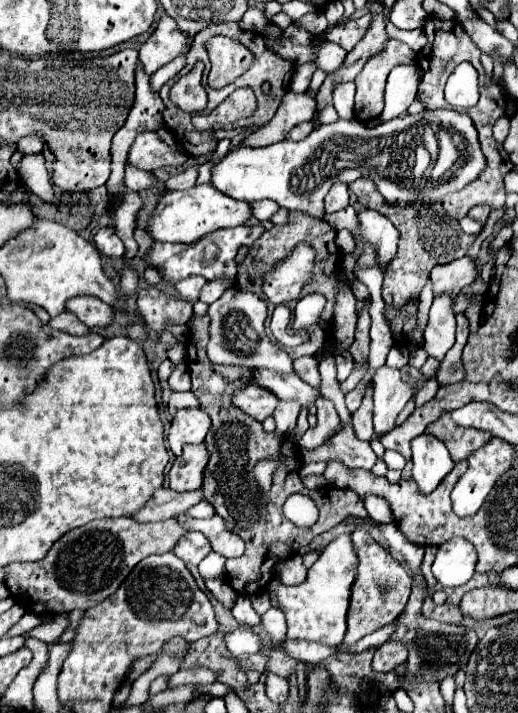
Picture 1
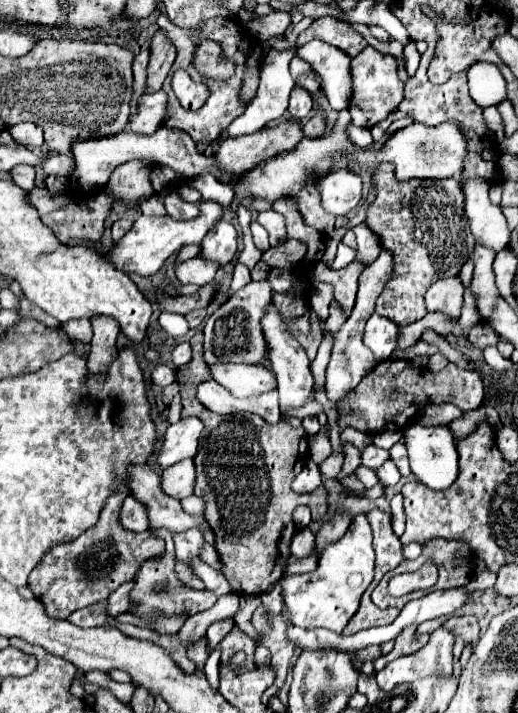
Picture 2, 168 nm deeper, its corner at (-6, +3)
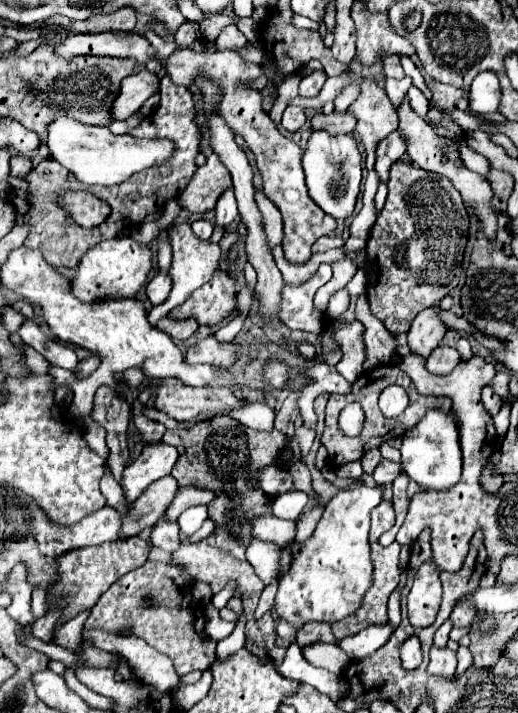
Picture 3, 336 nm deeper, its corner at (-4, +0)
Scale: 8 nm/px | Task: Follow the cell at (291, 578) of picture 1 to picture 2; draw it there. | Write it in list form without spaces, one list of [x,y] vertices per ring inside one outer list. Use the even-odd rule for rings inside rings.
[[[310,529],[298,531],[296,539],[292,539],[292,557],[306,559],[314,549],[314,533]]]

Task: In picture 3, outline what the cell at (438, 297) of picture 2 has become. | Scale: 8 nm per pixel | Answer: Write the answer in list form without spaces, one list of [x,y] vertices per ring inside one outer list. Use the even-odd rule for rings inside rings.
[[[438,306],[422,310],[408,330],[408,348],[422,358],[428,358],[446,334],[446,326],[440,322],[438,312]]]

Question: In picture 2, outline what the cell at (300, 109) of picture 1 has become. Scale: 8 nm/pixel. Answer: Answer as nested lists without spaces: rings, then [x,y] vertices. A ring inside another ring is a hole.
[[[284,121],[250,135],[224,139],[216,151],[216,159],[224,171],[230,175],[240,175],[252,169],[252,165],[260,165],[260,161],[274,157],[284,149],[292,149],[292,145],[296,145],[302,137],[300,121]]]

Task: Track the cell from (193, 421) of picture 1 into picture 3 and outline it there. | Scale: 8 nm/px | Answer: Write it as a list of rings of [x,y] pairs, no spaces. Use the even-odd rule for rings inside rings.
[[[158,442],[146,446],[142,454],[124,470],[122,474],[122,490],[126,502],[134,502],[152,482],[168,476],[178,460],[178,450],[170,444]]]

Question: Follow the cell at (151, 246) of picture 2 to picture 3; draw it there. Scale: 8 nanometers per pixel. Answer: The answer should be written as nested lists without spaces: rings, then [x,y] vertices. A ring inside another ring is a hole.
[[[130,236],[120,240],[102,240],[100,244],[92,246],[86,254],[82,254],[78,272],[70,278],[70,290],[80,302],[134,298],[152,270],[152,258],[154,258],[152,248],[140,246]]]

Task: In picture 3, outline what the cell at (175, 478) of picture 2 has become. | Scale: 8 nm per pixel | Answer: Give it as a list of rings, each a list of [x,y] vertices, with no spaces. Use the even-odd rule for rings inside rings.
[[[166,476],[154,484],[142,496],[132,502],[130,512],[122,516],[122,530],[118,534],[120,540],[126,540],[130,536],[140,536],[144,530],[152,528],[158,520],[164,518],[168,504],[176,496],[178,484],[172,476]]]

